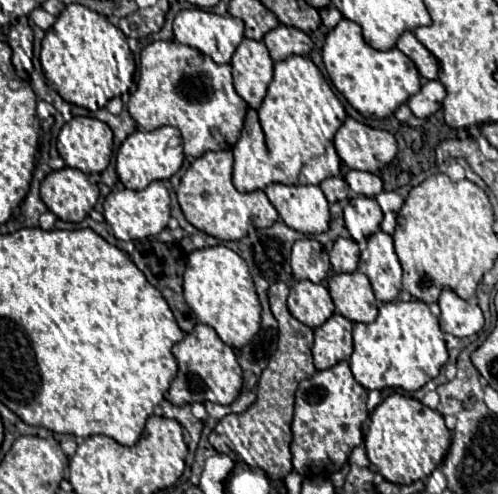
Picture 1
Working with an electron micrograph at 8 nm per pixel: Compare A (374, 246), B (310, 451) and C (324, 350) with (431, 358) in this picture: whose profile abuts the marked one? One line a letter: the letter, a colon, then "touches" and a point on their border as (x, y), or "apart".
A: touches (388, 301)
B: touches (355, 378)
C: touches (352, 341)

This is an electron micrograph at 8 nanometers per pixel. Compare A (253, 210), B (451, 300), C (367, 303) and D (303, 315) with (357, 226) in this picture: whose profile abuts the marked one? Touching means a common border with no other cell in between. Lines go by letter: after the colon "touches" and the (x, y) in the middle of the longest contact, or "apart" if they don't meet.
A: apart
B: apart
C: apart
D: apart

